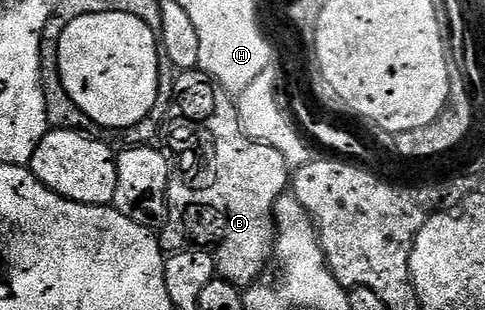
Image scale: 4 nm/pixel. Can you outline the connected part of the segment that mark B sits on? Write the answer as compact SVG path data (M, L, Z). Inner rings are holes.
M192 70L177 76L175 81L173 110L179 111L186 120L178 135L178 144L173 154L176 162L170 173L168 185L168 213L166 224L160 229L160 242L167 252L185 251L187 247L209 249L214 256L214 266L221 278L245 289L263 278L266 262L271 262L274 253L276 225L270 213L278 198L287 194L292 183L292 167L280 149L272 149L267 143L249 139L238 120L235 100L223 91L209 75Z

